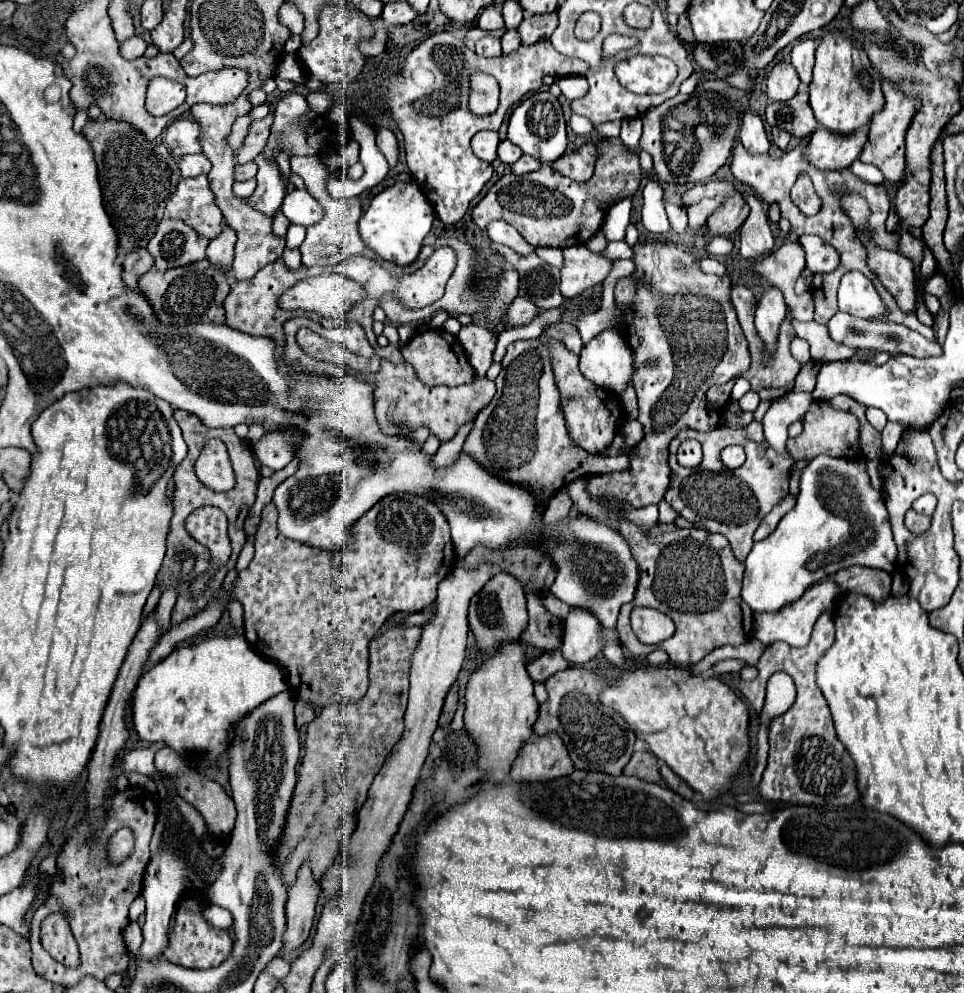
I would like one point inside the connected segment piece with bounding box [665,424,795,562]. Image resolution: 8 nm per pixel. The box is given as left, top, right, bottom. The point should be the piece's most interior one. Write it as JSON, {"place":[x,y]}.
{"place":[732,502]}

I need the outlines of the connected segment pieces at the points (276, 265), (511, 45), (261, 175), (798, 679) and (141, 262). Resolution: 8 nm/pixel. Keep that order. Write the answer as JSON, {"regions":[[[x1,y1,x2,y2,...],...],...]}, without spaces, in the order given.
{"regions":[[[283,258,267,264,263,270,259,270,251,280,243,280,243,282,237,282,233,288,231,288,231,294,227,296,225,300,225,312,227,312,227,324,245,332,245,334,255,334,255,336,269,336,273,338,275,342,283,342,283,322,291,318,291,312,289,310,281,310,279,308,279,298,283,292,287,292,295,282,303,280,303,278,309,278,309,276,317,276,317,274,325,274,325,272,333,272,333,266,331,268,297,268,297,270,291,270]],[[507,30,505,36,501,38,501,44,503,44,503,54,511,54,511,52,515,52,515,50,521,46,519,32,517,32,517,30]],[[259,154,255,158,255,162,259,166,257,188,249,196,249,204,253,204,253,208,273,216,279,210,279,206,281,206,281,202,283,202,283,198,287,194,285,192,287,184,283,180,281,172,279,172,279,166,275,162,267,160,265,154]],[[823,612,815,626,813,626,813,634,807,646,803,648,791,648,783,642,775,642,771,646,767,646,767,650,763,652,763,656,757,662,757,678,755,680,739,680,739,690,741,694,749,700,749,704,753,706,753,710,757,714,761,714,761,708,765,704,765,686,771,674,775,672,787,672,795,686,797,686,797,700,795,704,789,708,789,712,777,716,771,720,769,724,769,758,767,758,767,768,763,772,763,780,759,784,759,794,763,800,767,802,783,802,783,804,831,804,831,806,851,806,853,802,857,802,861,798,859,790,857,790,857,770,855,770,855,762,851,760,851,756,847,754,845,746,839,742,837,734,835,734,835,726,833,726,833,718,827,706,827,700,823,696,823,692,817,688,815,684,815,664,817,658,821,658,821,654,825,654,825,650,829,650,829,646,833,644,833,614,831,612]],[[139,246,137,250,129,252,127,258,125,258,125,262,123,262,125,282,127,282,131,288,137,286,139,278,141,278,145,272,149,272,149,268,153,268,153,264,155,264,155,260,153,260,153,256,149,254,149,250,147,250,145,246]]]}

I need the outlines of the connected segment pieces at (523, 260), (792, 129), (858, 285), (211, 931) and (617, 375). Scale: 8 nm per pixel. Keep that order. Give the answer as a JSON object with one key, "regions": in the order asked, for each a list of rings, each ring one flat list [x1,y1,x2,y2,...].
{"regions":[[[491,244,493,250,497,250,519,274,521,274,521,284,519,284,519,296,531,300,537,304,541,310,547,308,557,308,563,304,565,296,559,292,559,270,547,266,539,258,529,256,519,256,511,254,509,248]],[[805,90,797,92,791,100,771,102,765,118,771,126,787,130,795,138,805,138,817,128,817,120,813,120,813,110,809,108,809,94]],[[847,272,839,286,839,310,853,316,887,316,889,310,873,282,861,272]],[[197,894,187,896,177,906,175,924,173,924,173,930,171,930,171,936,169,936,169,946,163,950,163,956,169,962,185,966,185,968,209,968,209,966,219,966,229,956,231,946,233,946,229,932,213,928,211,924,207,924,201,916,203,908,205,908,205,904,199,902]],[[603,330,581,348,581,372,601,388,621,394,633,376,633,362,625,338,615,330]]]}

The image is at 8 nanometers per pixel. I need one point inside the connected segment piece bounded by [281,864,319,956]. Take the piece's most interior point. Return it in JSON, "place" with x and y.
{"place":[301,905]}

